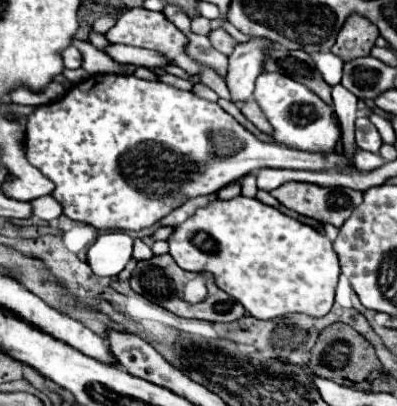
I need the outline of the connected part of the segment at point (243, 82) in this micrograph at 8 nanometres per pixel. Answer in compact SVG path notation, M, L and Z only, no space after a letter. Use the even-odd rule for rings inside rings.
M251 39L239 43L229 55L229 69L225 81L233 103L243 103L253 95L255 79L261 73L261 61L265 61L265 53L269 47L277 45L265 39Z

